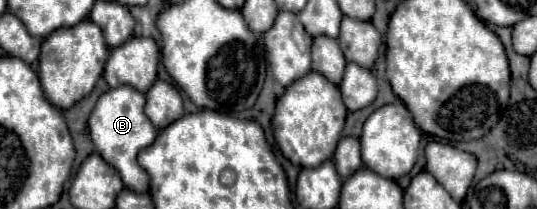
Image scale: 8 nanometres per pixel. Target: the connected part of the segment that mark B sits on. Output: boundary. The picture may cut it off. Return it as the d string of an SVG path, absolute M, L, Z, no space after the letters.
M115 87L109 89L107 93L103 93L89 117L89 129L91 129L91 139L95 143L97 153L119 171L123 183L127 189L131 191L147 191L149 189L149 177L143 171L143 167L139 167L137 163L137 153L145 147L149 147L155 137L157 137L157 129L153 127L153 123L147 119L147 115L143 113L145 107L145 95L135 91L133 87Z

